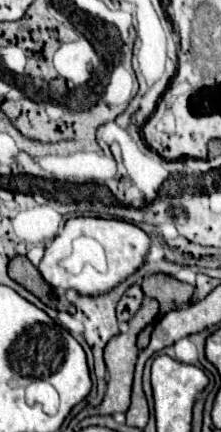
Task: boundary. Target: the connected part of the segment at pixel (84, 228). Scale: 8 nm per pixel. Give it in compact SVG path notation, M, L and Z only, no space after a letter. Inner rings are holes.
M75 217L65 223L63 231L45 249L37 269L41 277L55 289L75 289L81 295L99 297L133 275L143 265L149 247L149 235L133 223L101 217ZM83 241L95 241L97 247L103 249L103 261L99 261L99 255L91 253L91 247L85 249Z

